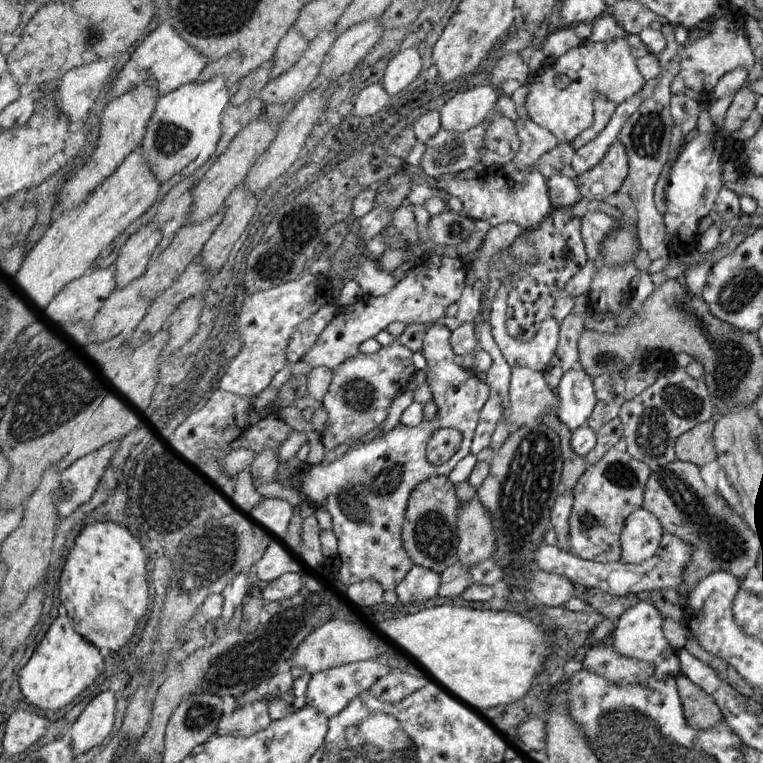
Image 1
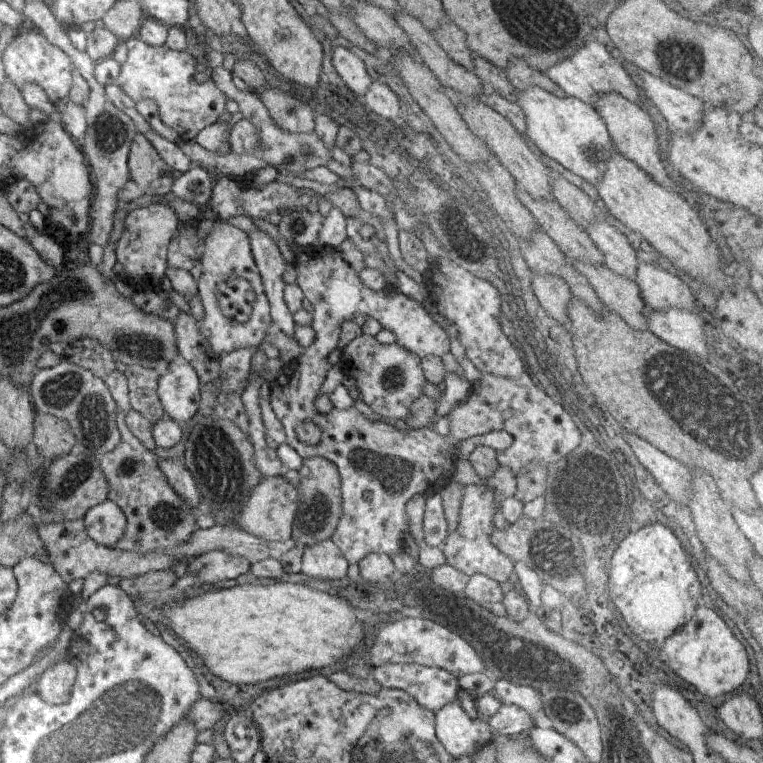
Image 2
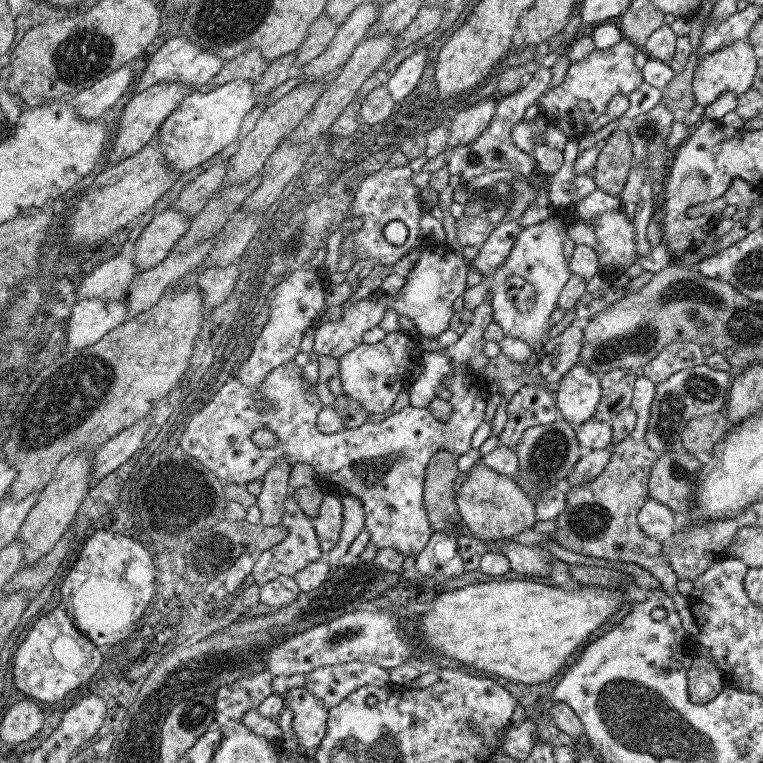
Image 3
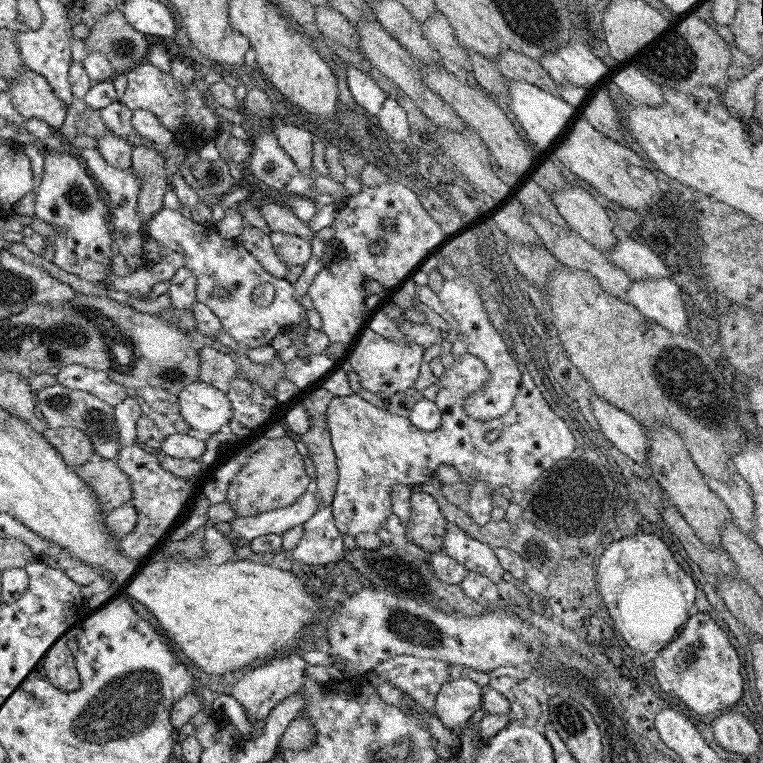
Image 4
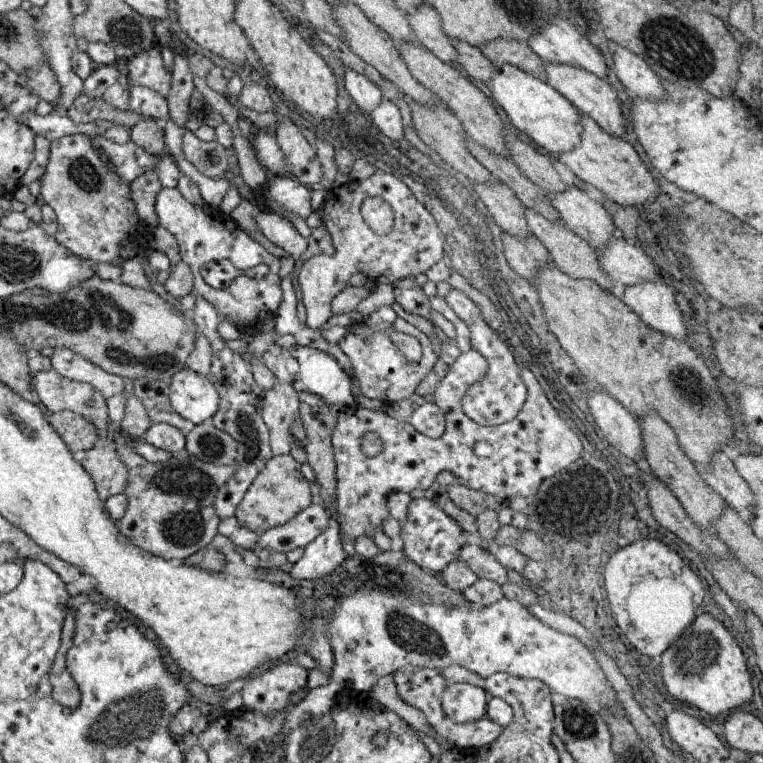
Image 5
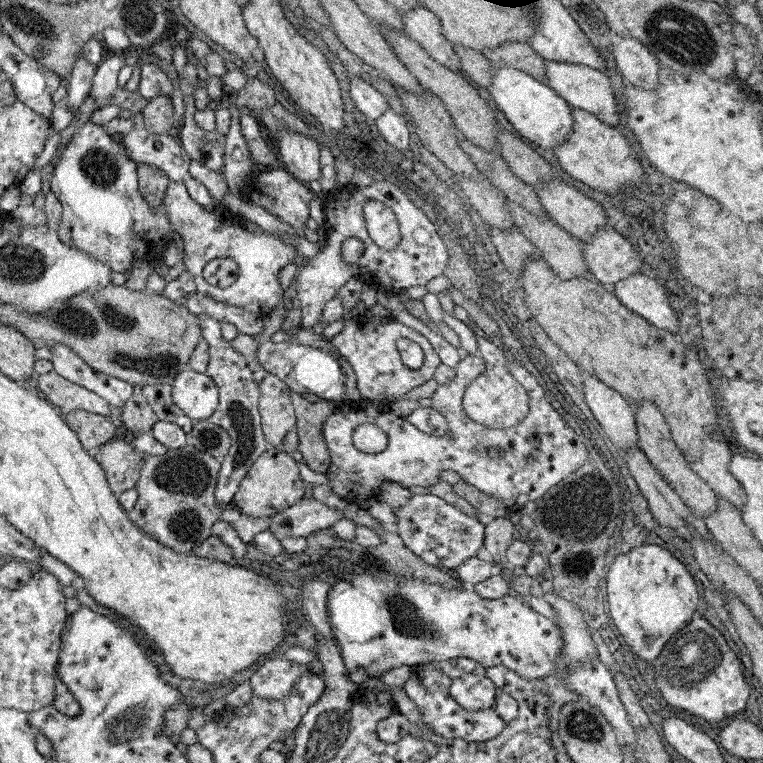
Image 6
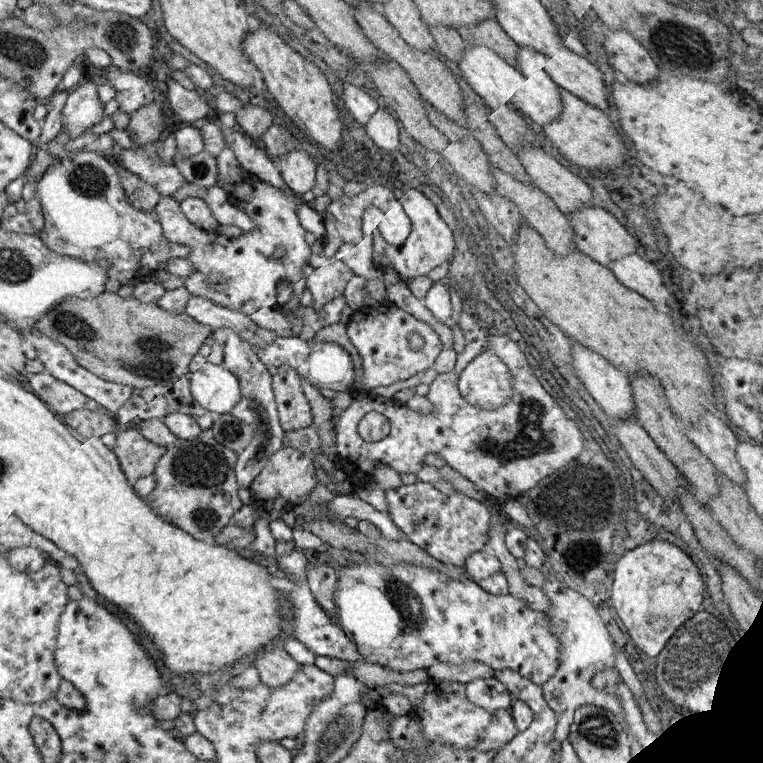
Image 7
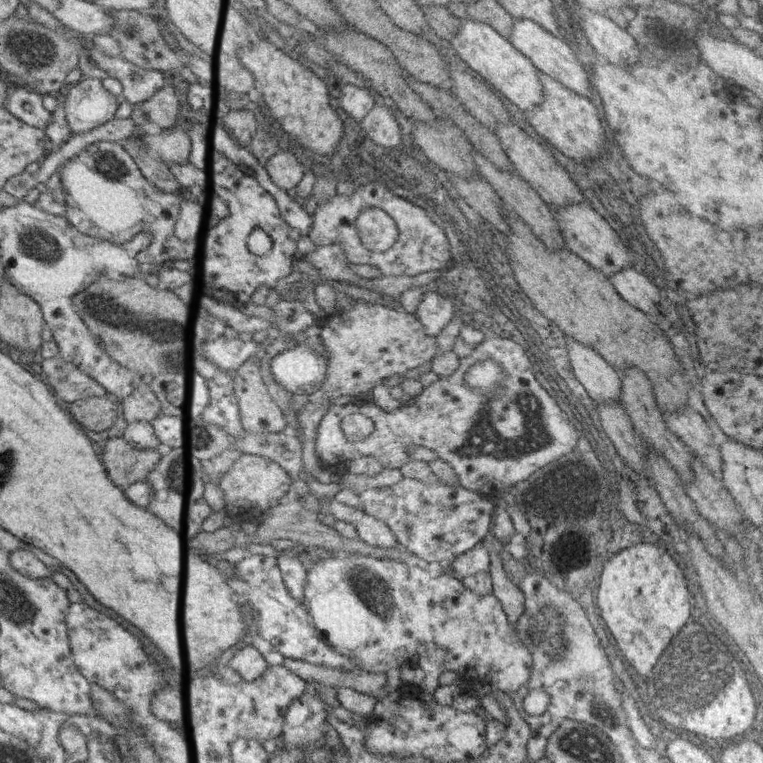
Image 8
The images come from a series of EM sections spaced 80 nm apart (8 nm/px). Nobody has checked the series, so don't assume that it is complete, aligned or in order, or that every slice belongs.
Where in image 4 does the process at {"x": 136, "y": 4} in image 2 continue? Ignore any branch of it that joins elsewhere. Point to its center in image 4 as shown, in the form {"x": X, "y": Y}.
{"x": 126, "y": 48}

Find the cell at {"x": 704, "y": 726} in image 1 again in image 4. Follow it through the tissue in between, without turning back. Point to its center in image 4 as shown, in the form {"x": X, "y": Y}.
{"x": 62, "y": 671}

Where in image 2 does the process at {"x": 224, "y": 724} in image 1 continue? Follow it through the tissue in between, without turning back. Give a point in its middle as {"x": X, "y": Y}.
{"x": 510, "y": 721}

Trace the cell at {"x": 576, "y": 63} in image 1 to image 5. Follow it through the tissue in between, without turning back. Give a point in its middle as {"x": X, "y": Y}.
{"x": 148, "y": 69}

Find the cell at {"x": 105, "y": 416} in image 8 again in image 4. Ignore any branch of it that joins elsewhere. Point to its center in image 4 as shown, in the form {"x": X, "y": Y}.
{"x": 71, "y": 442}

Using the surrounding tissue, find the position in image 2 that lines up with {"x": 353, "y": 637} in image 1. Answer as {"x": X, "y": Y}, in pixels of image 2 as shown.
{"x": 412, "y": 639}

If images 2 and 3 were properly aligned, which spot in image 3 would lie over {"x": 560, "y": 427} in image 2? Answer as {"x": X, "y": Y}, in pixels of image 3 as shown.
{"x": 202, "y": 427}

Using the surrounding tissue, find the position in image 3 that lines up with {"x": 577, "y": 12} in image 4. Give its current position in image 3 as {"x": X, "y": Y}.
{"x": 189, "y": 1}

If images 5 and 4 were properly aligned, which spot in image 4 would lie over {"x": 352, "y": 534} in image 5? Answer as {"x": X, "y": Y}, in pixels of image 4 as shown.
{"x": 350, "y": 519}

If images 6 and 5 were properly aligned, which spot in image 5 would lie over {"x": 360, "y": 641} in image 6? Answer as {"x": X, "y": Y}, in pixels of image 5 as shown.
{"x": 353, "y": 649}

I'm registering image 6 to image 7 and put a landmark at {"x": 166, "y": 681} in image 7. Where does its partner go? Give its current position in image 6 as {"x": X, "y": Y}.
{"x": 165, "y": 690}

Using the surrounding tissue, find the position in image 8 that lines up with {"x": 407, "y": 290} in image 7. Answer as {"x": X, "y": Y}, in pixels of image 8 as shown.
{"x": 392, "y": 292}

